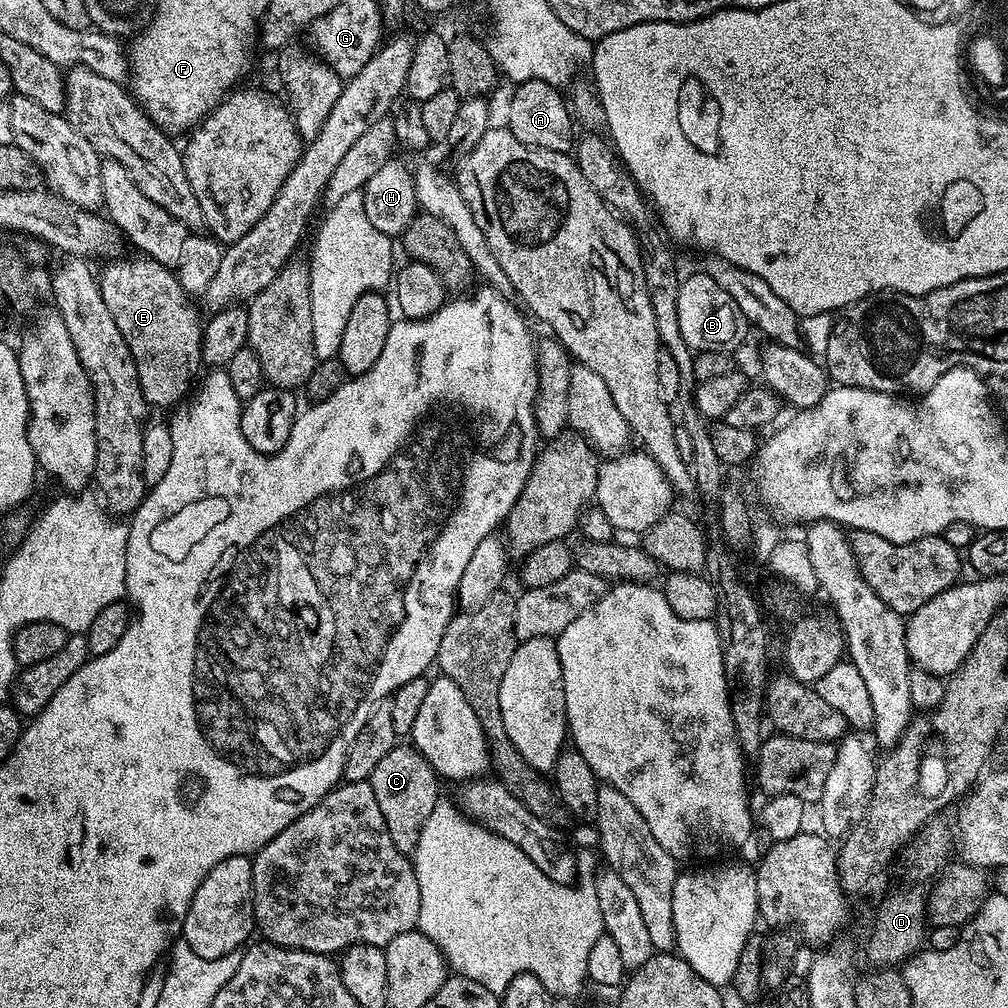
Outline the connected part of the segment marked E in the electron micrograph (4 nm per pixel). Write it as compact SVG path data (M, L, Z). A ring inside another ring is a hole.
M131 255L113 259L101 267L104 269L99 269L102 298L118 330L122 330L126 346L130 346L144 400L153 409L171 409L189 395L194 381L201 375L202 316L198 308L196 313L192 305L195 303L182 290L173 269L154 262L149 256Z

